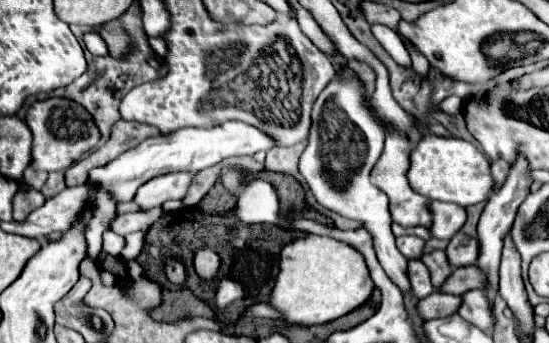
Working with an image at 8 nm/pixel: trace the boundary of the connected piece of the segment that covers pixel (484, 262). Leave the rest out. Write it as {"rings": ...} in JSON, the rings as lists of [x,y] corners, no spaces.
{"rings":[[[517,155],[517,159],[511,163],[511,169],[509,169],[509,175],[505,179],[505,183],[501,185],[499,191],[495,191],[491,195],[491,199],[487,201],[485,205],[485,211],[479,219],[479,225],[477,225],[477,233],[479,233],[479,243],[481,243],[481,253],[479,253],[479,261],[477,265],[485,271],[485,275],[489,275],[489,289],[487,289],[487,297],[489,301],[495,299],[497,295],[497,263],[501,261],[501,249],[503,249],[503,243],[501,239],[505,237],[505,233],[509,231],[509,227],[513,225],[513,219],[515,219],[515,213],[519,209],[519,205],[523,203],[523,199],[529,195],[529,187],[531,187],[533,179],[531,179],[531,169],[529,169],[529,163],[523,155]]]}

